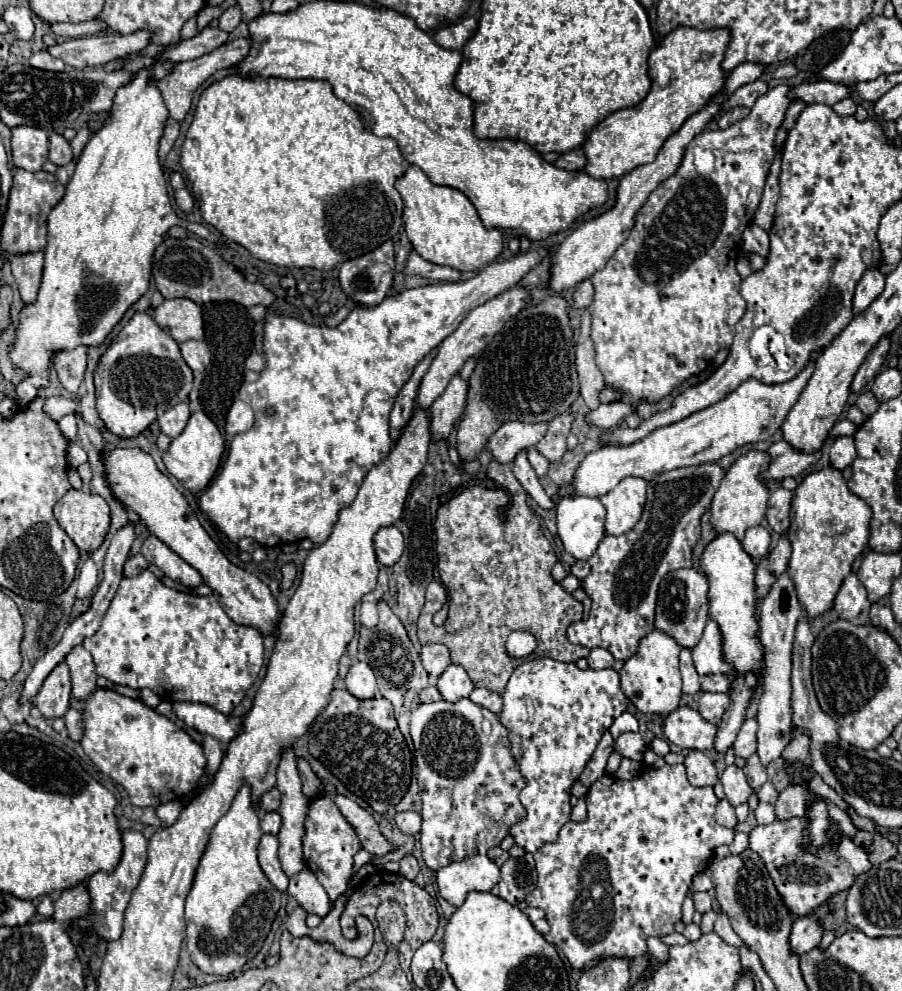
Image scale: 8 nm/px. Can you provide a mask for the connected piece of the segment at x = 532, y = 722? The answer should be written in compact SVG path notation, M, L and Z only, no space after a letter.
M534 658L520 664L512 672L502 698L504 708L500 720L510 730L512 754L520 764L522 776L528 780L528 786L520 792L520 802L526 810L526 820L514 824L510 828L510 836L516 840L518 846L534 854L544 844L554 842L558 838L560 828L570 820L570 786L578 780L602 734L612 726L614 718L618 718L626 710L628 698L620 690L620 678L616 670L580 670L576 668L576 664L566 664L552 658Z

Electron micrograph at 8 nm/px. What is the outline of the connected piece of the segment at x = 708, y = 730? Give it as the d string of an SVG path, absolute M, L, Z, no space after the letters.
M680 706L678 710L670 712L664 722L666 738L688 750L710 750L714 748L716 726L704 720L696 710L688 706Z

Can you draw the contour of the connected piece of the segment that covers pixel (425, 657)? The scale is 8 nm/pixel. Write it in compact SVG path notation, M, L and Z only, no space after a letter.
M424 644L420 658L422 658L422 666L430 676L440 676L450 664L450 652L446 644Z

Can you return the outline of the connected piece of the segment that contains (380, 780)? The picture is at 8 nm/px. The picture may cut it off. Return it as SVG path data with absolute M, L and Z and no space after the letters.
M346 688L334 690L326 710L312 724L308 746L350 792L364 798L378 814L396 806L410 786L412 754L398 730L392 704L382 696L358 700Z

